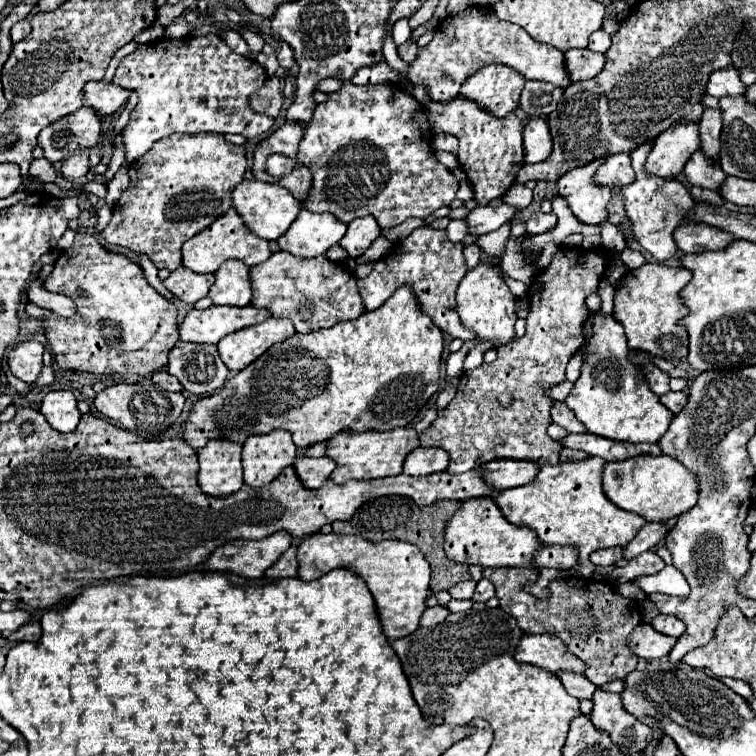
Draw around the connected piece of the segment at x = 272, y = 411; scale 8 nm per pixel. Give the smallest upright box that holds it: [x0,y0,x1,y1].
[183,285,443,449]

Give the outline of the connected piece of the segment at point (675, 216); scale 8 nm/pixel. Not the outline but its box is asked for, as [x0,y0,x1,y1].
[621,139,693,261]

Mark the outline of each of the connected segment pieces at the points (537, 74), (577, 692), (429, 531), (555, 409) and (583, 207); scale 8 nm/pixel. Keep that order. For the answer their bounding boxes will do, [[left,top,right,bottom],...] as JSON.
[[409,7,571,101],[559,675,597,699],[333,497,469,591],[551,401,585,433],[557,157,611,225]]

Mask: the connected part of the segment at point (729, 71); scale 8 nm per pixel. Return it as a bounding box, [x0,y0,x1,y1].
[705,67,747,99]

